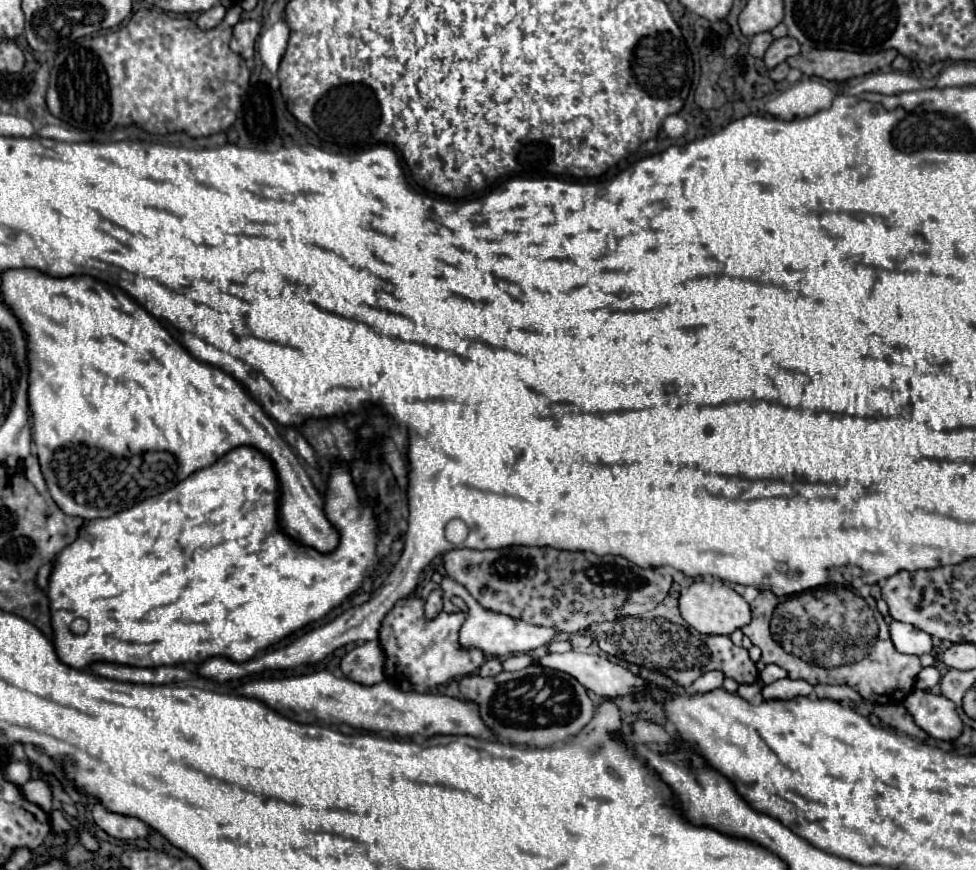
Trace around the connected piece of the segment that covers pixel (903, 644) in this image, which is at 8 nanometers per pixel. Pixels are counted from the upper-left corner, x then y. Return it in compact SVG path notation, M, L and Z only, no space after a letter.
M892 621L890 623L890 635L892 643L900 653L910 653L910 655L924 655L932 653L932 637L908 623Z

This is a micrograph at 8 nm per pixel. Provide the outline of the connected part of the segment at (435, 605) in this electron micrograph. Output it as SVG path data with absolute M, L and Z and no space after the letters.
M442 587L434 589L426 599L426 617L432 619L442 611Z

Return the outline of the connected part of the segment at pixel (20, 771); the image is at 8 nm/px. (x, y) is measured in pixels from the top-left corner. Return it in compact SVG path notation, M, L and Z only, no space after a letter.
M14 761L6 767L6 779L16 783L16 785L24 785L30 779L30 763L28 761Z

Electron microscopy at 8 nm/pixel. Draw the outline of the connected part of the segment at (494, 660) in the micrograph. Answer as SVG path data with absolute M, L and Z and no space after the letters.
M490 657L484 661L484 665L480 667L480 675L484 677L492 677L492 675L498 675L502 671L502 663L498 657Z

